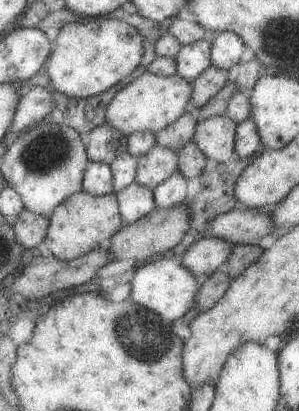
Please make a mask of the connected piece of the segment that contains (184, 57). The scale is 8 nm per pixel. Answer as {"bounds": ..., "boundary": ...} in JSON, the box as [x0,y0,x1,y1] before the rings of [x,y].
{"bounds":[174,39,210,80],"boundary":[[[200,39],[181,45],[174,60],[176,74],[180,78],[193,80],[210,66],[210,44]]]}

